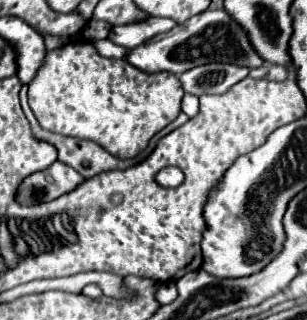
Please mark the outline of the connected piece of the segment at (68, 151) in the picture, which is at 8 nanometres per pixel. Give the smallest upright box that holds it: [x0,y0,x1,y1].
[19,85,136,178]

